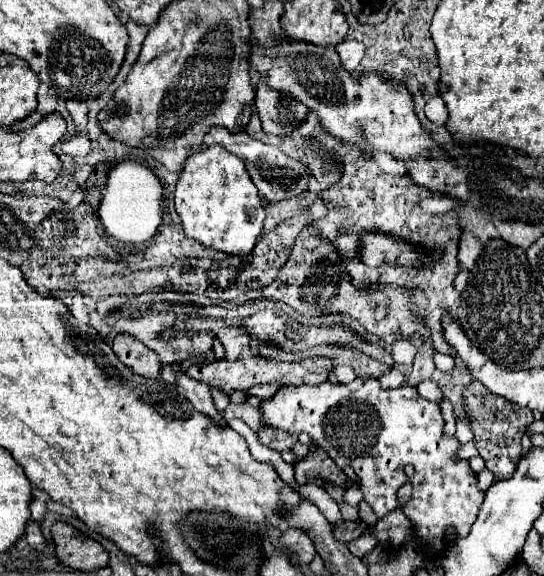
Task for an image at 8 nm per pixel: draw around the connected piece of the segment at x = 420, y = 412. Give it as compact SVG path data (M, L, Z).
M356 378L350 384L324 382L318 386L282 386L272 398L262 400L258 410L264 424L276 426L294 436L306 432L336 462L336 466L352 466L352 470L360 478L360 490L364 494L364 500L372 506L376 518L384 518L386 514L396 510L396 490L402 484L412 484L412 500L404 506L404 514L410 520L414 538L420 540L418 544L428 556L442 558L446 554L448 528L454 528L458 538L468 536L484 492L478 488L478 476L472 472L468 460L456 460L460 442L444 432L446 422L440 406L432 400L420 398L414 386L404 384L384 390L374 378Z

